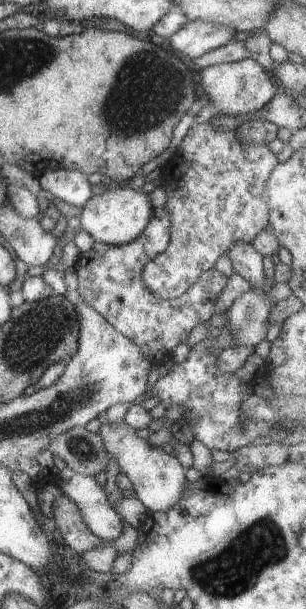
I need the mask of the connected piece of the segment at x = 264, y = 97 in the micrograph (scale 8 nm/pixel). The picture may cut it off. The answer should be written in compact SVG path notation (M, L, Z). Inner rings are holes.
M252 58L210 65L200 70L201 87L210 105L223 115L244 115L264 108L278 92L269 72ZM223 111L223 112L222 112Z

